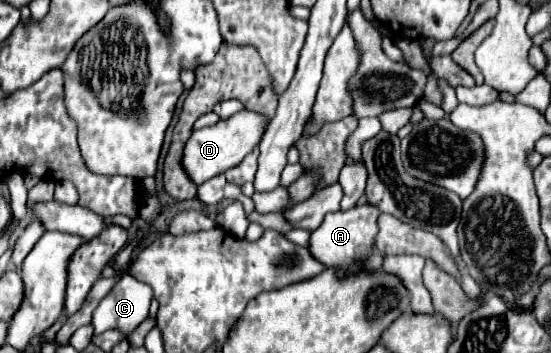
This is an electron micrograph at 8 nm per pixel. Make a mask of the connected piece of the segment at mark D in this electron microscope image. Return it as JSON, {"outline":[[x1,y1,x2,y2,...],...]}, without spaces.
{"outline":[[242,109,226,121,218,121,212,127,204,127,204,129,194,131,184,147,184,157,182,157,182,165,184,165,186,173,192,177,192,181,202,185,204,181,240,165,242,159,246,155,250,155,260,145,260,139,266,131,266,125,268,125,268,117,254,113,254,111,248,111,248,109]]}

